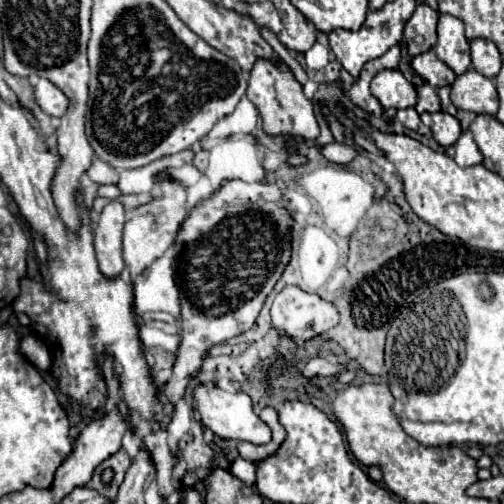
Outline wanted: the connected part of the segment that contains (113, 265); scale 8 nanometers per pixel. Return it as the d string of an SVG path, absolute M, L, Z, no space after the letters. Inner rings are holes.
M118 200L106 204L96 222L96 230L94 230L96 260L102 274L108 278L120 276L120 272L126 266L122 256L124 222L126 222L126 210Z

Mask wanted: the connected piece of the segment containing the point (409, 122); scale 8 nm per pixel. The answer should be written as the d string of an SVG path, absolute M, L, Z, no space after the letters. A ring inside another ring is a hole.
M404 108L404 110L398 110L398 120L402 122L402 126L404 126L404 128L414 130L414 132L418 132L418 130L420 130L420 126L422 126L420 116L418 116L418 112L416 112L414 108Z

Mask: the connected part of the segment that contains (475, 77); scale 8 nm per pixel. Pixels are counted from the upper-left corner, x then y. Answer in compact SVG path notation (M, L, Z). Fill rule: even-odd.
M474 68L456 76L452 84L452 102L458 108L476 112L476 114L496 114L498 110L498 92L492 78L476 72Z

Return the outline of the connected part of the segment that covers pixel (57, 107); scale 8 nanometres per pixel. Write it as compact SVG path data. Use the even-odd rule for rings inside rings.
M40 78L34 94L36 94L38 106L40 106L46 114L50 114L50 116L58 116L58 118L60 118L60 116L66 112L66 108L68 108L68 98L64 96L64 92L58 90L58 88L56 88L50 80L46 80L46 78Z

